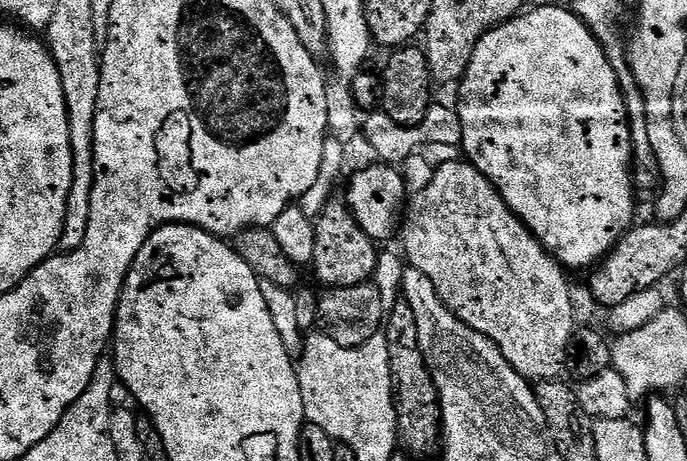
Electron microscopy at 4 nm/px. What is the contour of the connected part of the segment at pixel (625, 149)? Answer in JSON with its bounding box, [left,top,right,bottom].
[454,6,638,270]

